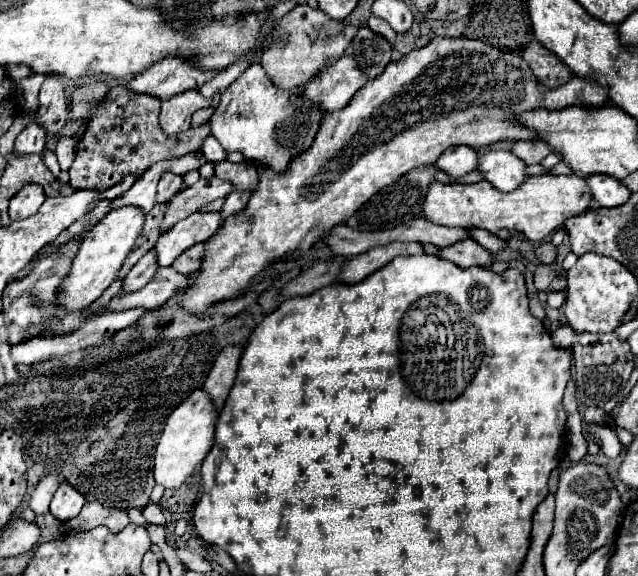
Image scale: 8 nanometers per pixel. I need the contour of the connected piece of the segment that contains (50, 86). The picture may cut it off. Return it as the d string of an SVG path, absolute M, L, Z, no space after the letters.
M46 74L46 80L40 88L40 108L38 122L46 128L48 134L60 134L62 126L70 120L68 116L68 96L64 92L62 76Z

